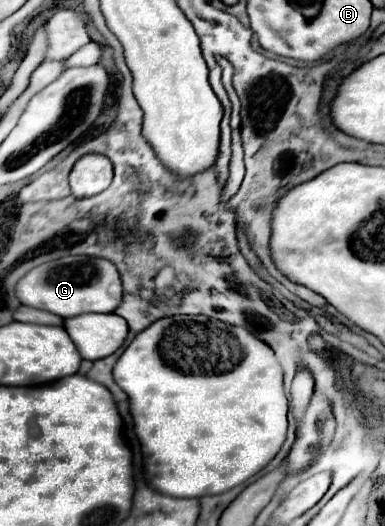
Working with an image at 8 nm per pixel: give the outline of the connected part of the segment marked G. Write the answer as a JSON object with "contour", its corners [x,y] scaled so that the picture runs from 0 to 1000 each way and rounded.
{"contour":[[[158,489],[148,496],[127,496],[106,508],[81,511],[44,538],[44,565],[60,580],[127,587],[132,595],[148,595],[153,603],[174,606],[210,595],[288,595],[314,576],[319,542],[304,508],[268,489]]]}

